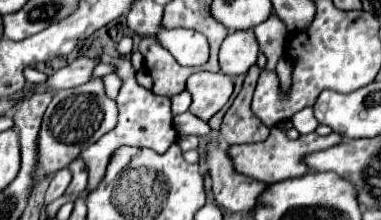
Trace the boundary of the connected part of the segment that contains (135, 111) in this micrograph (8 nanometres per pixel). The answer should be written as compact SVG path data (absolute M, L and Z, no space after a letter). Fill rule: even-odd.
M103 54L101 62L111 62L117 66L117 74L123 78L123 86L117 96L117 110L119 110L117 126L111 132L107 132L105 136L101 136L95 144L91 144L91 148L81 152L81 158L85 160L85 164L89 168L89 186L87 186L89 190L93 190L97 186L97 182L103 178L107 160L117 148L135 146L135 148L151 148L155 152L165 152L177 140L177 132L173 128L173 116L171 116L171 108L169 108L169 98L155 96L153 92L139 86L135 82L133 66L127 58L111 58L107 54Z

